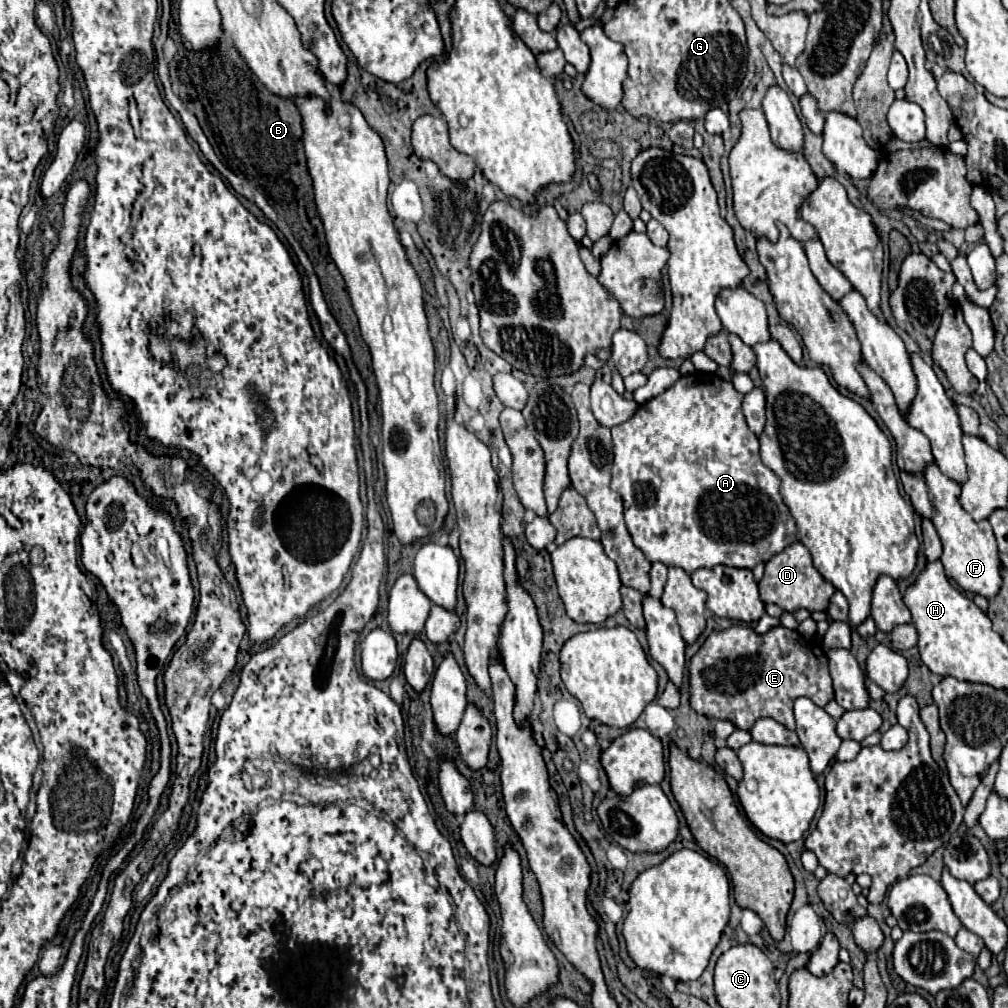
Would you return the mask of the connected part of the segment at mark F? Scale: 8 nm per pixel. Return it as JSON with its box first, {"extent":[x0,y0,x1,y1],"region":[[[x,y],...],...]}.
{"extent":[925,463,1001,599],"region":[[[931,463],[925,467],[925,483],[929,489],[929,499],[933,505],[933,525],[941,537],[943,543],[943,555],[941,555],[941,563],[945,567],[945,573],[949,579],[953,579],[959,587],[963,587],[965,591],[971,593],[979,593],[987,599],[995,597],[995,593],[999,591],[1001,585],[1001,575],[999,575],[999,551],[997,551],[997,543],[991,531],[991,525],[987,519],[983,521],[975,521],[961,505],[959,505],[959,489],[961,485],[949,477],[945,477],[941,473],[941,469]]]}

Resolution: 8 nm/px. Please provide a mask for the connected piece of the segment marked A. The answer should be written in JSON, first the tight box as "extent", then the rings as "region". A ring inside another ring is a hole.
{"extent":[611,371,797,573],"region":[[[695,371],[691,375],[683,375],[677,379],[677,383],[673,387],[669,387],[665,393],[649,399],[647,403],[643,403],[631,419],[627,419],[621,425],[615,425],[611,429],[613,433],[613,479],[611,479],[611,489],[615,493],[621,495],[623,505],[625,505],[625,523],[627,529],[633,537],[633,543],[645,553],[645,557],[655,563],[665,563],[667,567],[681,567],[685,573],[693,573],[701,567],[715,567],[715,565],[731,565],[731,567],[745,567],[745,569],[753,569],[757,563],[765,563],[767,559],[771,559],[775,553],[783,551],[787,545],[791,545],[791,541],[797,539],[797,527],[795,521],[787,509],[787,505],[783,503],[783,497],[779,493],[779,477],[763,465],[761,457],[759,457],[759,439],[757,435],[747,427],[745,417],[741,413],[741,403],[743,403],[743,395],[739,391],[735,391],[735,387],[731,385],[731,381],[721,379],[715,373],[701,373]]]}

